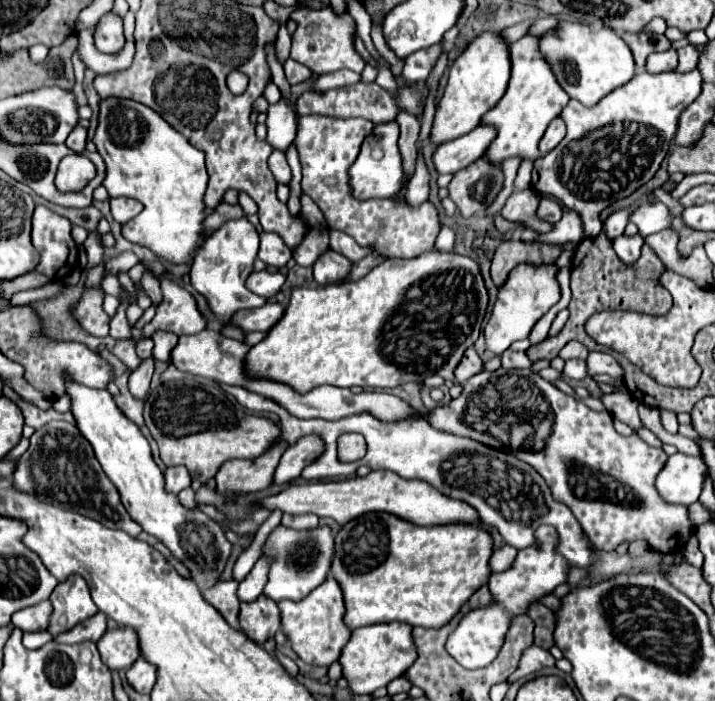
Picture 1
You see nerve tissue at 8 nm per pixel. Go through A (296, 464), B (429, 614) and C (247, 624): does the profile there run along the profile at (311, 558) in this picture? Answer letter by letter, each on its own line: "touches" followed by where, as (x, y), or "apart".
A: apart
B: touches (333, 554)
C: touches (269, 597)

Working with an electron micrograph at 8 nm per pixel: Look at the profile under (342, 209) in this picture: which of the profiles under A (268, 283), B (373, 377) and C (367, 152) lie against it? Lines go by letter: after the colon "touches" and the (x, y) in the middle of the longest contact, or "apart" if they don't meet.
A: apart
B: touches (409, 257)
C: touches (348, 174)

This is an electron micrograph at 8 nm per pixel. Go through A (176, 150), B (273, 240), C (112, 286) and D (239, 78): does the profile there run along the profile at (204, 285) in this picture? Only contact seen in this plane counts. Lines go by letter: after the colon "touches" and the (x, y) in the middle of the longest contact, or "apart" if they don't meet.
A: touches (199, 245)
B: touches (258, 246)
C: apart
D: apart

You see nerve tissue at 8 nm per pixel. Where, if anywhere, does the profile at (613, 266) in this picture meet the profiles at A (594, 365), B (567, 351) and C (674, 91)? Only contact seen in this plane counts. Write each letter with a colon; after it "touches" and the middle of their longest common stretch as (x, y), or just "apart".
A: touches (598, 351)
B: touches (572, 340)
C: touches (593, 236)

